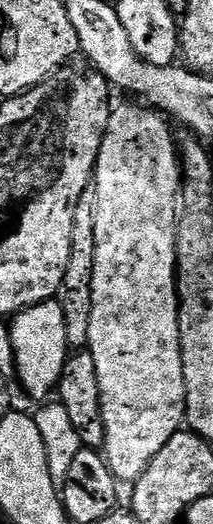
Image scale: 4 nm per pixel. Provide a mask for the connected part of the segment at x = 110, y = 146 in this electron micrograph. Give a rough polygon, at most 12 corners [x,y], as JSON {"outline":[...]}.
{"outline":[[112,108],[87,348],[135,482],[184,428],[180,146]]}

